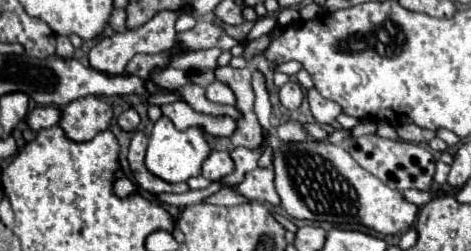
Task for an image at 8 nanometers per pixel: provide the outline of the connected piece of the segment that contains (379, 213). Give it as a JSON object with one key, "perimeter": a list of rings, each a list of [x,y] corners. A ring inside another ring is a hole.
{"perimeter":[[[272,139],[276,191],[292,219],[328,221],[336,227],[364,225],[380,235],[406,233],[418,215],[418,207],[390,189],[378,177],[362,169],[348,151],[326,141],[280,143]]]}

